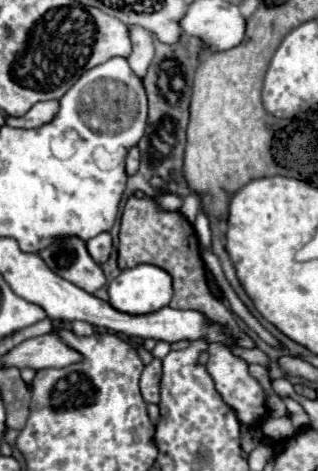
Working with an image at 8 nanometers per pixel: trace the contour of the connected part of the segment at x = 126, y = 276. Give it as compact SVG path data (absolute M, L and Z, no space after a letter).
M137 264L135 268L127 268L109 284L109 302L113 304L113 308L129 314L155 312L157 308L167 306L171 302L171 296L173 296L171 276L163 268L157 268L153 264Z

